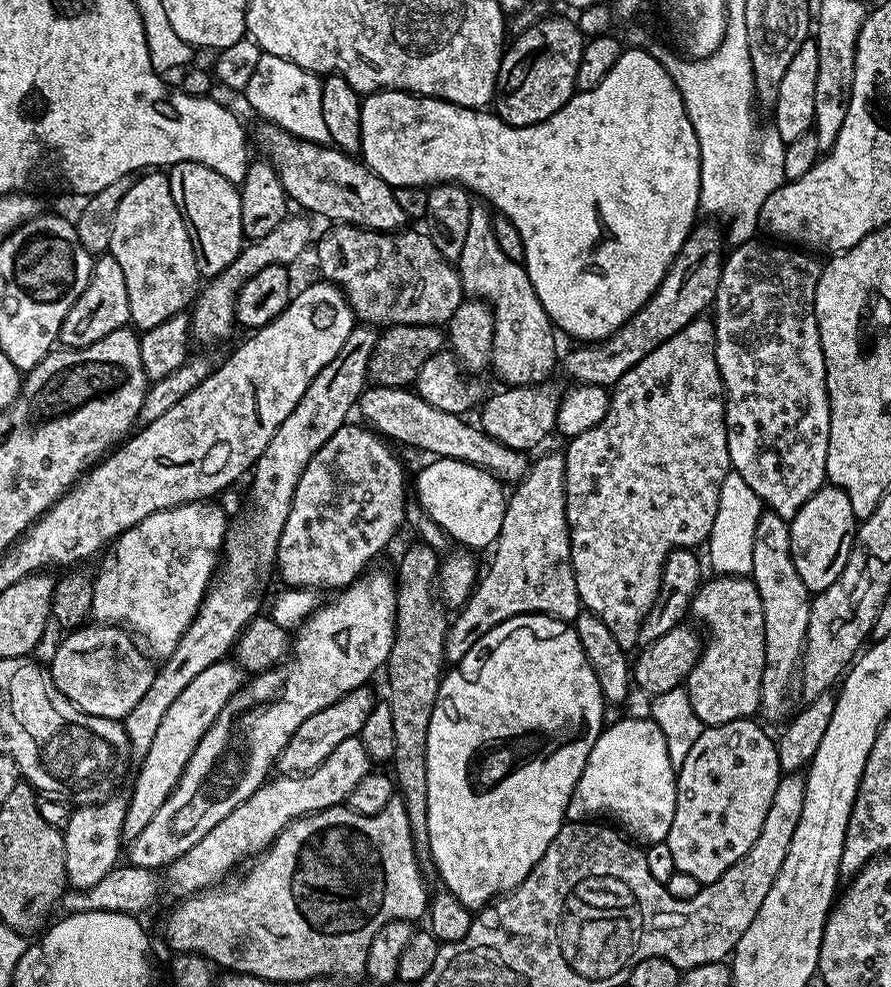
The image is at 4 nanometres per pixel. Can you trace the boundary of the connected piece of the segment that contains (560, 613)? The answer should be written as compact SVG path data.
M563 451L548 452L545 456L538 457L537 460L535 457L531 461L526 478L511 489L504 505L502 530L498 534L492 554L492 561L488 564L488 573L485 576L483 573L477 579L475 588L468 595L468 601L451 617L444 647L444 659L449 665L458 663L466 654L466 650L470 650L470 646L474 646L474 642L482 638L482 634L494 630L494 626L510 618L543 614L572 622L582 611L570 554L566 494L564 493Z

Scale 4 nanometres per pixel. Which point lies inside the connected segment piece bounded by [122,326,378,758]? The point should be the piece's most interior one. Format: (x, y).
(233, 600)

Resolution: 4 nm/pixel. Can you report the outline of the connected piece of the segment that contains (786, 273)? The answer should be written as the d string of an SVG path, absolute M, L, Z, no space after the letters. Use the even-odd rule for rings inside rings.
M753 238L745 244L737 244L725 255L724 269L722 278L718 282L718 294L714 305L716 361L724 383L724 421L728 431L731 471L737 472L747 480L750 489L754 490L754 494L758 494L760 501L789 522L794 518L794 514L798 514L798 510L802 510L802 506L815 492L825 487L826 454L830 442L830 402L826 390L826 362L822 354L822 342L816 321L816 287L822 268L819 263L816 265L811 259L815 260L807 251L797 250L792 246L781 246L776 242L765 242L760 238Z

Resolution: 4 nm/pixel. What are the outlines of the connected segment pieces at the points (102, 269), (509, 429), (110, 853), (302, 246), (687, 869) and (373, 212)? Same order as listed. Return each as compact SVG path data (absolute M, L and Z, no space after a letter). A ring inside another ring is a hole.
M104 254L93 263L92 277L84 293L70 306L70 314L62 322L59 343L65 348L85 348L114 330L129 323L130 302L126 298L126 278L122 266L110 254Z
M552 382L542 384L517 384L515 386L501 387L501 392L496 392L487 397L479 405L481 428L491 440L498 441L502 446L513 448L519 452L528 452L536 448L548 435L553 435L556 427L556 415L560 409L561 393L556 392Z
M117 794L97 804L82 804L71 809L64 833L66 846L66 874L73 889L97 885L122 860L122 833L126 822L128 796Z
M304 214L299 215L285 216L282 222L278 222L278 226L274 226L274 230L270 230L270 234L266 234L266 238L258 238L245 243L244 247L240 249L238 258L234 258L234 262L230 262L230 266L226 266L226 270L211 277L201 287L190 308L193 341L226 339L236 324L236 295L242 290L245 282L254 274L258 274L258 270L271 264L292 266L292 263L307 250L308 243L310 243L310 248L313 240L312 228L308 225L309 217Z
M749 718L705 727L677 771L676 809L666 843L674 853L676 870L690 874L690 878L698 878L701 886L720 880L722 874L726 874L726 870L730 870L730 866L754 846L758 830L762 830L762 822L766 822L766 810L770 810L770 802L774 802L774 790L778 790L782 775L776 740L768 737L769 729L763 723L756 722Z
M267 122L257 123L256 128L256 140L254 136L254 144L261 148L263 155L272 163L274 170L280 176L280 181L284 187L284 193L287 194L289 201L293 205L301 204L303 211L308 214L313 214L312 212L317 212L320 216L325 216L326 219L332 220L328 222L335 222L336 224L353 224L359 228L369 228L375 232L394 232L403 229L406 224L406 217L402 214L401 207L398 206L398 202L394 198L394 188L392 185L386 183L386 181L380 177L378 174L374 174L368 169L367 164L361 162L355 155L349 154L347 152L340 151L339 148L335 146L329 146L328 144L318 144L315 140L303 140L298 138L294 134L290 134L286 130L282 130L277 126L277 124L269 124Z

